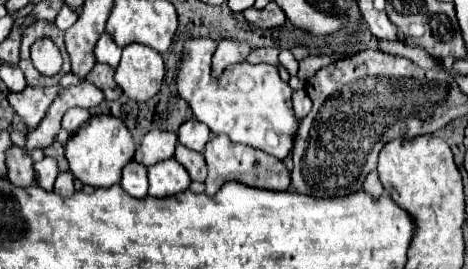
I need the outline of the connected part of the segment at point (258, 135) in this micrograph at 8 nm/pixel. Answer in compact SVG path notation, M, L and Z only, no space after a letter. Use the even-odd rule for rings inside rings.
M192 37L184 41L184 53L176 75L178 97L184 99L194 117L208 125L214 135L228 135L234 143L244 143L284 159L298 131L296 115L292 111L292 89L280 79L278 69L268 63L234 63L224 69L220 77L212 75L210 59L216 51L216 41L210 37Z

